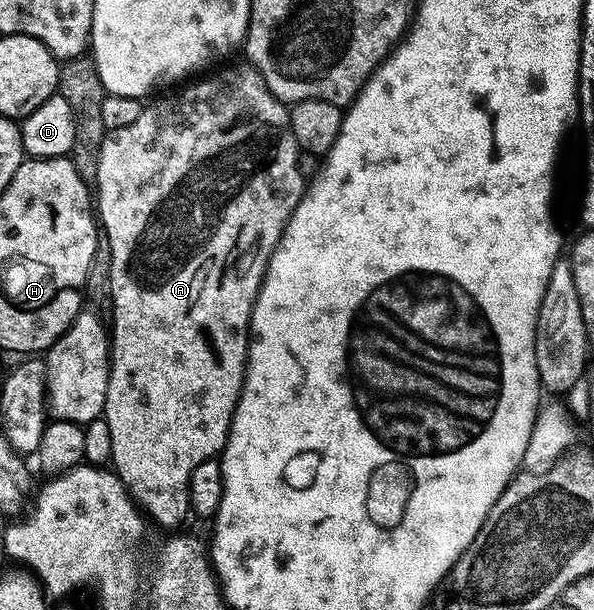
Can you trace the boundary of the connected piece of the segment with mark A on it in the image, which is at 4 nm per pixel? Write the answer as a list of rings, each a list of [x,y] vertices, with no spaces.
[[[249,63],[234,65],[231,69],[222,69],[219,73],[211,75],[207,81],[198,81],[195,85],[190,85],[187,89],[182,89],[179,93],[174,93],[171,97],[162,97],[159,101],[151,100],[143,108],[139,117],[135,119],[129,127],[120,127],[107,132],[102,140],[100,155],[98,156],[98,184],[96,186],[96,217],[104,230],[104,239],[110,244],[110,301],[114,304],[114,325],[112,321],[112,332],[110,339],[110,378],[108,379],[108,391],[106,392],[106,411],[104,420],[108,423],[108,432],[112,435],[112,462],[113,472],[118,474],[120,480],[125,483],[126,490],[131,497],[138,502],[145,514],[155,517],[162,525],[178,525],[185,519],[186,513],[191,512],[190,507],[190,480],[196,467],[200,467],[202,461],[217,458],[221,454],[222,448],[226,446],[226,440],[230,434],[230,424],[234,418],[234,412],[238,406],[238,400],[242,394],[242,384],[246,378],[246,362],[250,356],[250,342],[252,340],[251,317],[254,311],[254,304],[258,299],[258,292],[262,287],[262,281],[266,277],[266,269],[269,267],[270,256],[274,254],[274,248],[278,246],[278,240],[282,238],[282,233],[286,225],[290,222],[290,217],[297,211],[297,207],[302,202],[302,194],[305,193],[308,184],[307,178],[302,178],[302,165],[298,162],[300,150],[296,143],[296,135],[292,135],[290,126],[290,111],[283,102],[280,102],[268,91],[268,87],[262,82],[260,71]]]

